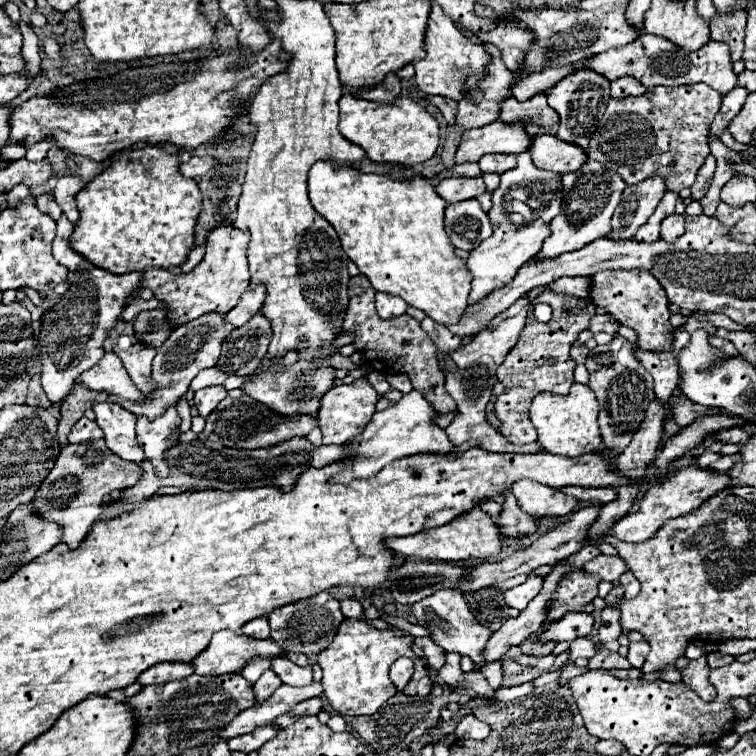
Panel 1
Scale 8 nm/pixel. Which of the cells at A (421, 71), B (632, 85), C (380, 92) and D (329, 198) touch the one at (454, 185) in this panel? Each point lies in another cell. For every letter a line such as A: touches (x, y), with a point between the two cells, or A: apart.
A: apart
B: apart
C: apart
D: touches (440, 195)

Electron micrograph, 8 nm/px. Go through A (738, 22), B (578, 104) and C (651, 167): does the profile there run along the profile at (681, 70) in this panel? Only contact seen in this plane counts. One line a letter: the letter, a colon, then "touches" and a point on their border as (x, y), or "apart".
A: touches (726, 45)
B: touches (596, 71)
C: touches (688, 84)

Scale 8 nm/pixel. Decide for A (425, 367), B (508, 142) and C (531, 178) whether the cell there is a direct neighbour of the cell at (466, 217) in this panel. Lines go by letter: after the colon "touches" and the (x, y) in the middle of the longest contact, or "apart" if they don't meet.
A: apart
B: apart
C: touches (488, 236)

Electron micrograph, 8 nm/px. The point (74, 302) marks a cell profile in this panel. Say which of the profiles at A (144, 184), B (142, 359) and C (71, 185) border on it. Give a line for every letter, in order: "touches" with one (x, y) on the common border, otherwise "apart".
A: touches (94, 263)
B: touches (108, 334)
C: touches (68, 220)

